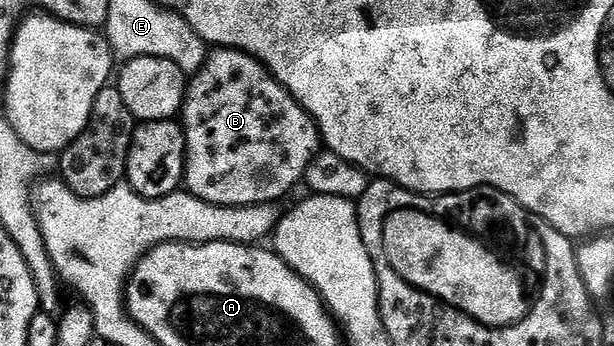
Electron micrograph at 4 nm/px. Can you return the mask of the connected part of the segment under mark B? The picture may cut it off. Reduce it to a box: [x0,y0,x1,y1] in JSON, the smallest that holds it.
[182,47,322,207]

